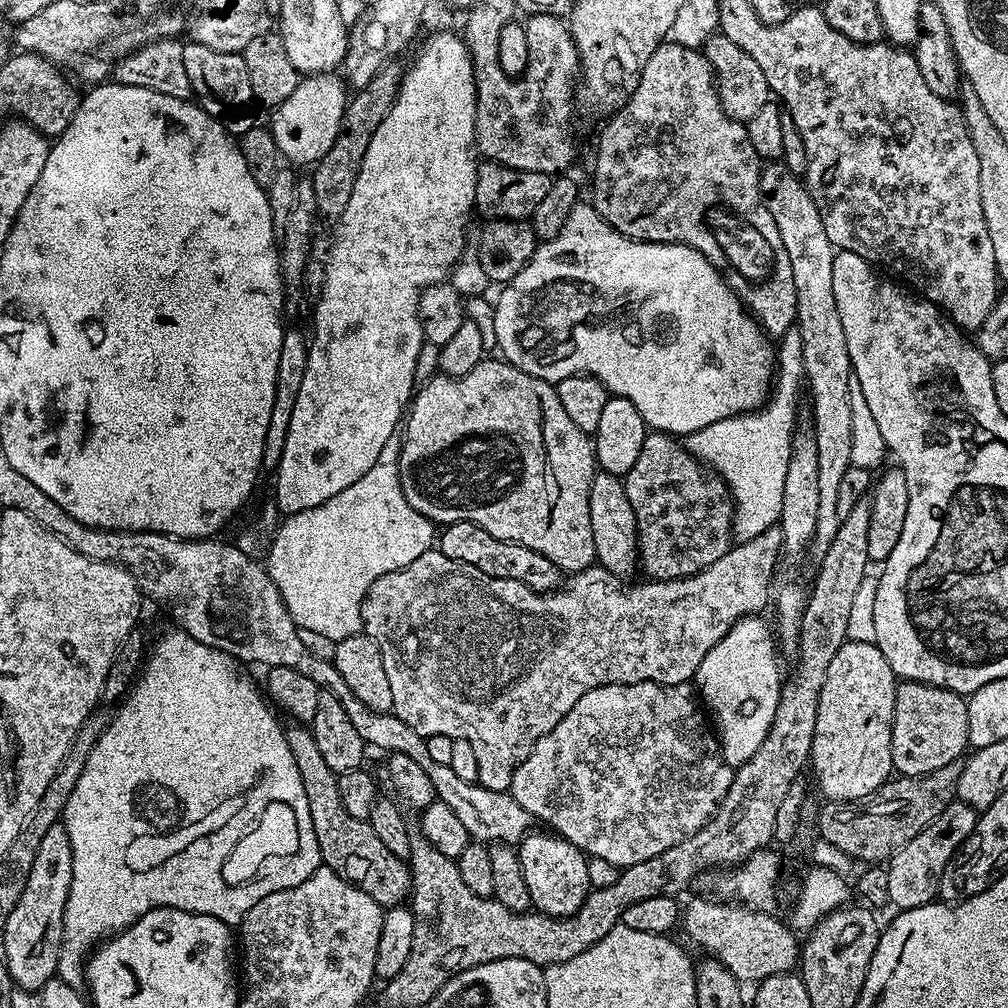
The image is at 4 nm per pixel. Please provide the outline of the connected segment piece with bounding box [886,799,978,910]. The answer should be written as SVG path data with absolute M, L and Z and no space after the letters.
M955 799L950 806L946 806L946 810L942 810L942 814L938 814L938 818L934 818L934 822L930 822L930 826L923 828L917 836L910 838L910 842L906 842L906 846L902 846L902 850L893 854L886 864L893 909L917 908L937 899L942 882L942 870L946 870L962 842L970 838L977 815L977 809Z

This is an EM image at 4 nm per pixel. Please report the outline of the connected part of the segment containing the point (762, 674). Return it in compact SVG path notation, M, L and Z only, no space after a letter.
M760 614L742 617L724 635L722 642L718 642L718 646L714 646L714 650L710 650L706 658L702 658L702 666L698 666L694 677L695 691L703 707L710 713L716 738L720 741L722 758L733 770L741 768L743 764L750 762L750 758L754 758L754 754L758 754L758 746L766 742L766 734L774 722L774 714L778 710L780 701L782 675L780 676L780 664L776 661L778 644L774 639L773 629L770 624L768 628L764 618Z

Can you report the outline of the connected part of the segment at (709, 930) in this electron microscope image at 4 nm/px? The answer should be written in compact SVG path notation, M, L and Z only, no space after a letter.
M704 898L708 900L692 900L687 905L686 903L682 908L682 928L688 931L688 936L696 944L701 944L705 948L705 953L711 954L715 959L718 959L722 962L722 966L726 966L726 970L730 970L730 974L734 974L734 978L741 982L747 982L747 980L752 980L751 982L759 982L764 980L768 976L773 976L774 974L782 974L783 972L791 972L797 967L800 963L800 949L802 947L801 941L798 939L796 941L797 933L793 931L787 923L784 924L776 916L771 916L771 911L768 910L757 910L749 905L742 904L739 902L729 902L727 900L718 900L715 898Z

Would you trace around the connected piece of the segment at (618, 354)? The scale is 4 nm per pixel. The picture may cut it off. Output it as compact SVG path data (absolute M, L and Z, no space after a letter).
M578 202L566 218L566 226L554 238L543 241L536 249L532 260L514 279L499 289L500 297L494 300L494 325L497 334L499 355L518 370L534 378L542 378L555 386L562 378L585 375L598 378L612 396L621 396L634 402L634 410L642 414L649 429L687 438L692 433L710 426L710 422L722 422L722 418L739 416L741 412L754 412L768 402L774 383L774 344L763 328L756 323L756 317L740 302L732 291L731 283L723 280L721 269L714 267L704 255L685 244L663 244L649 240L631 240L598 214L591 203Z

